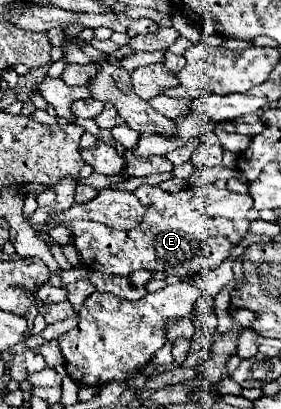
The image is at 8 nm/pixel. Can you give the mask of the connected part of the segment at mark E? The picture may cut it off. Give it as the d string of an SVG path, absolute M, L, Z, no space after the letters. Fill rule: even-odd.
M140 184L132 194L146 208L144 220L134 230L122 232L90 220L72 220L64 224L74 238L82 262L90 270L128 276L134 270L146 268L178 278L202 270L216 270L230 256L232 248L244 240L250 222L260 218L250 196L234 194L228 188L216 188L214 184L184 188L176 194L164 192L158 186Z

